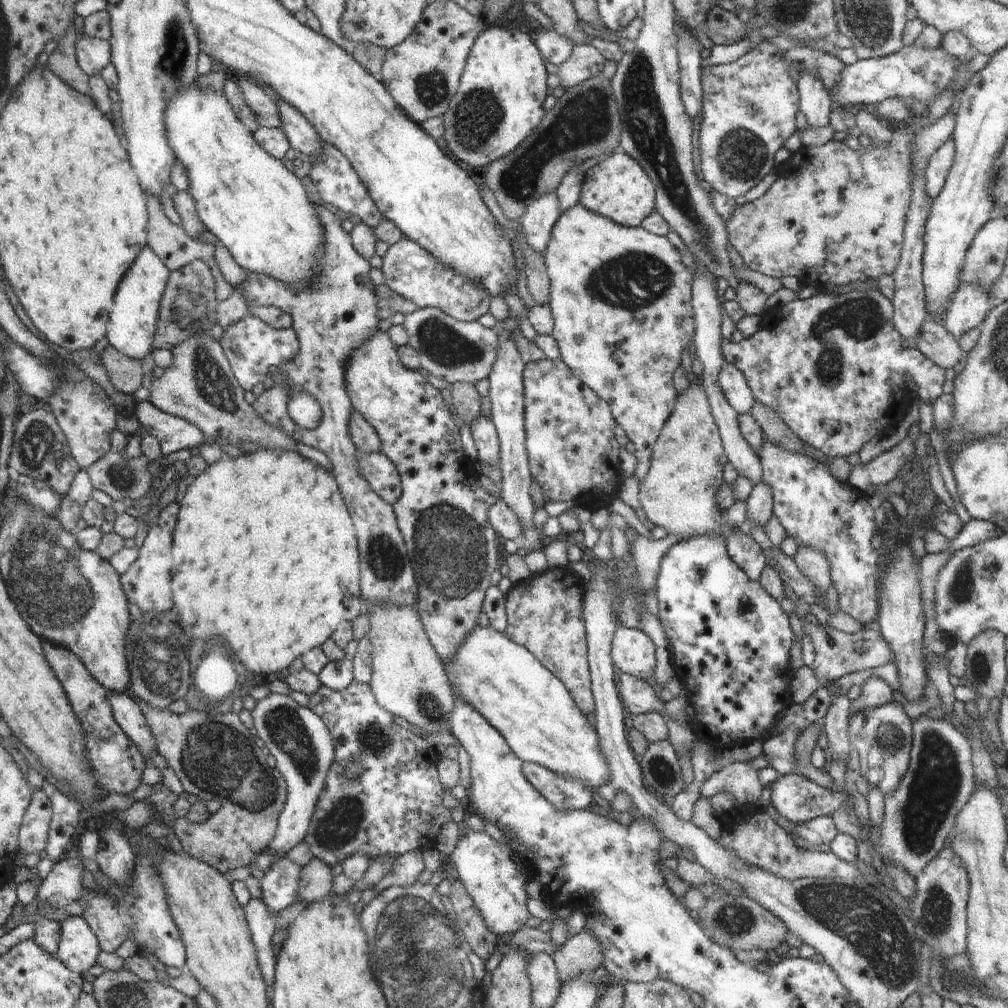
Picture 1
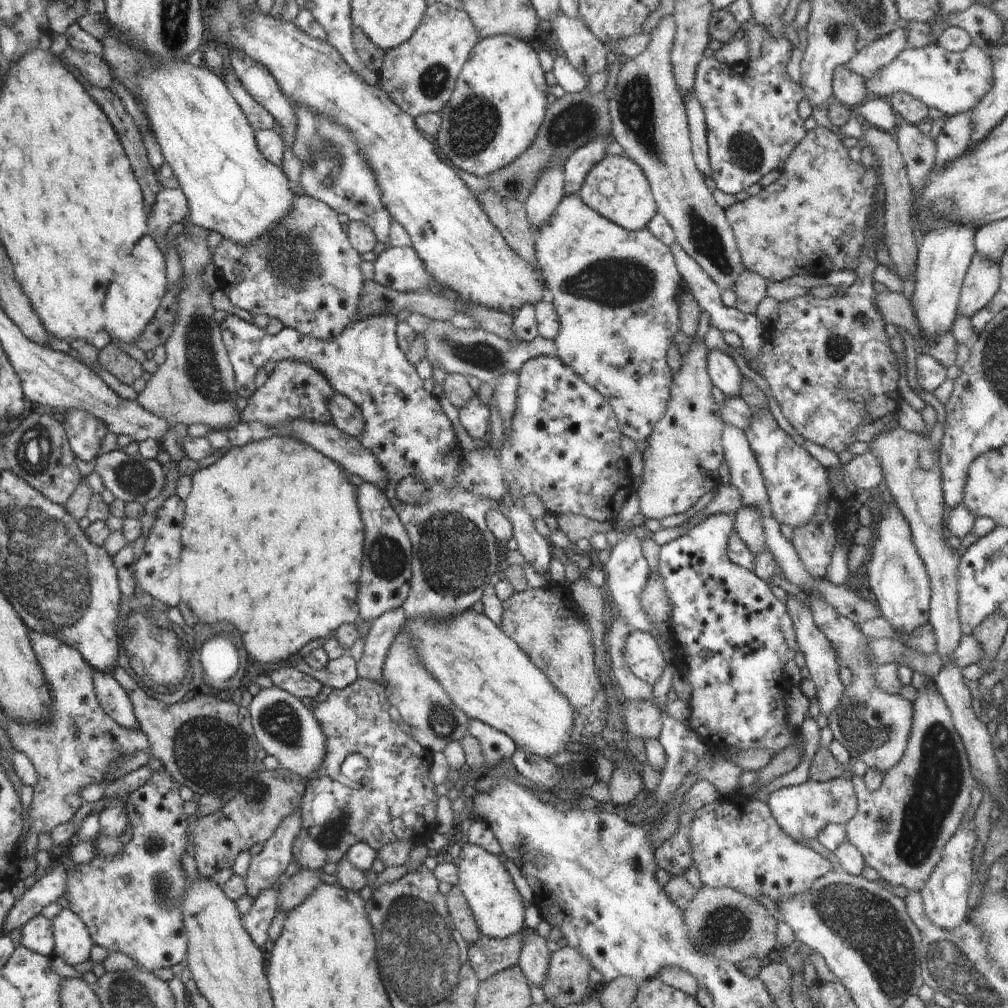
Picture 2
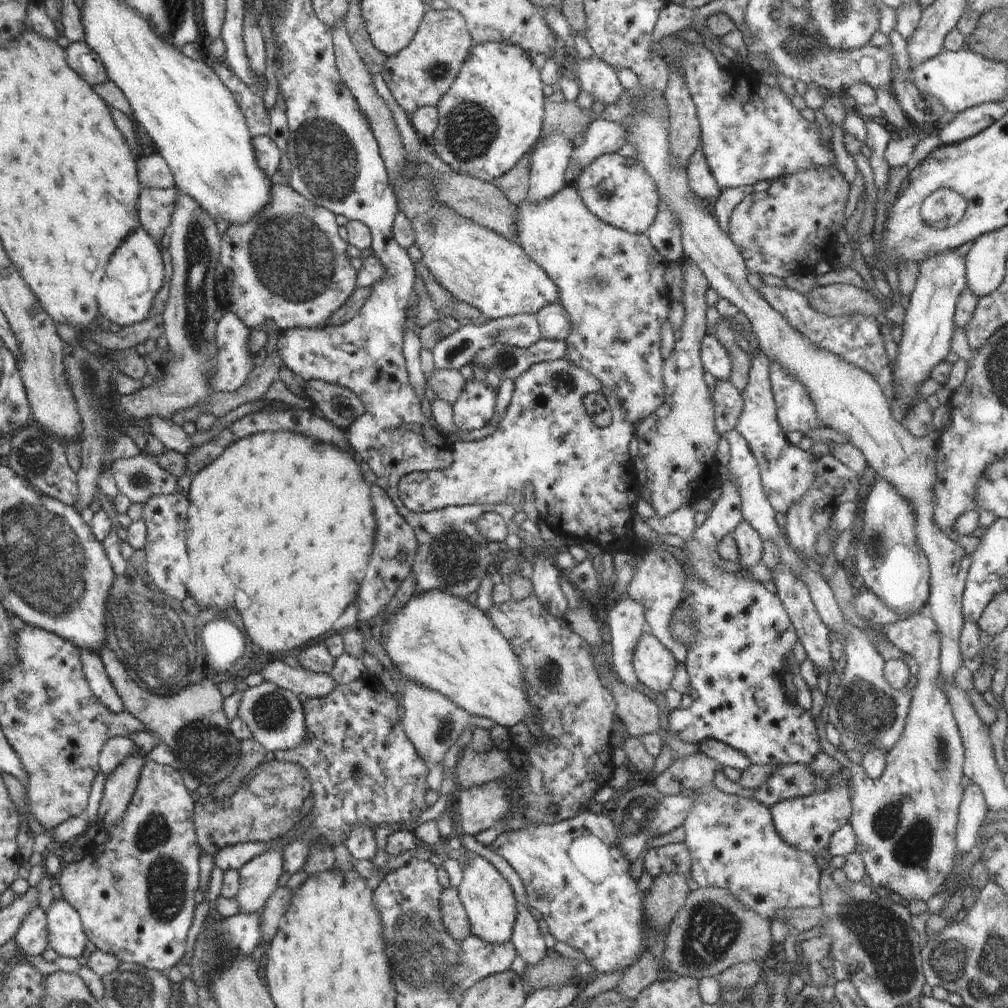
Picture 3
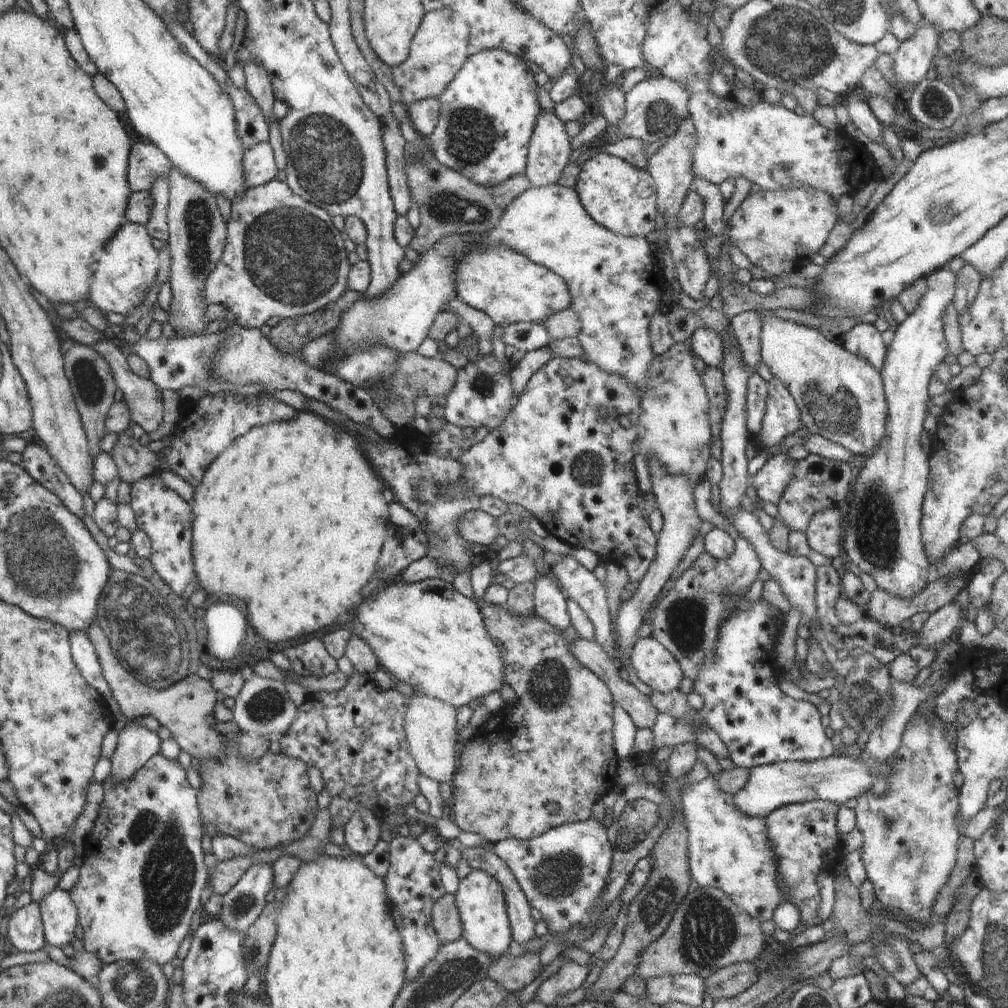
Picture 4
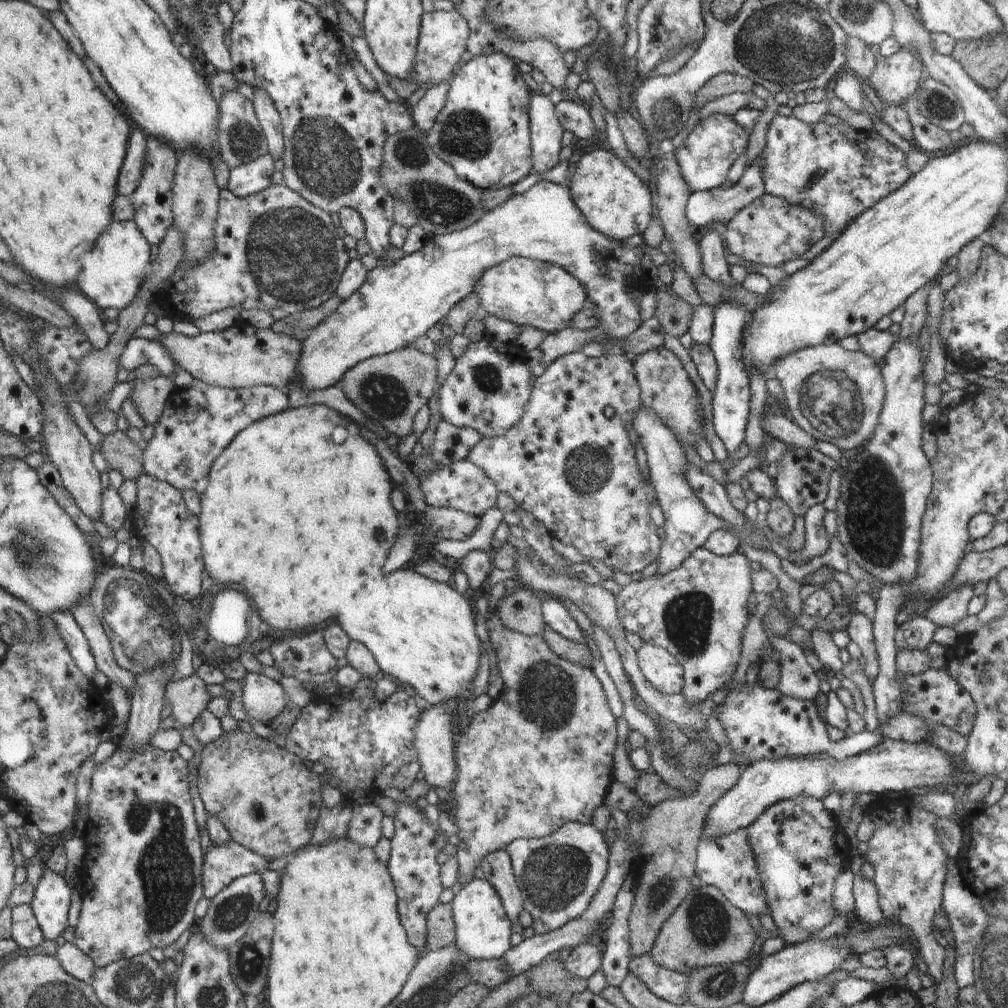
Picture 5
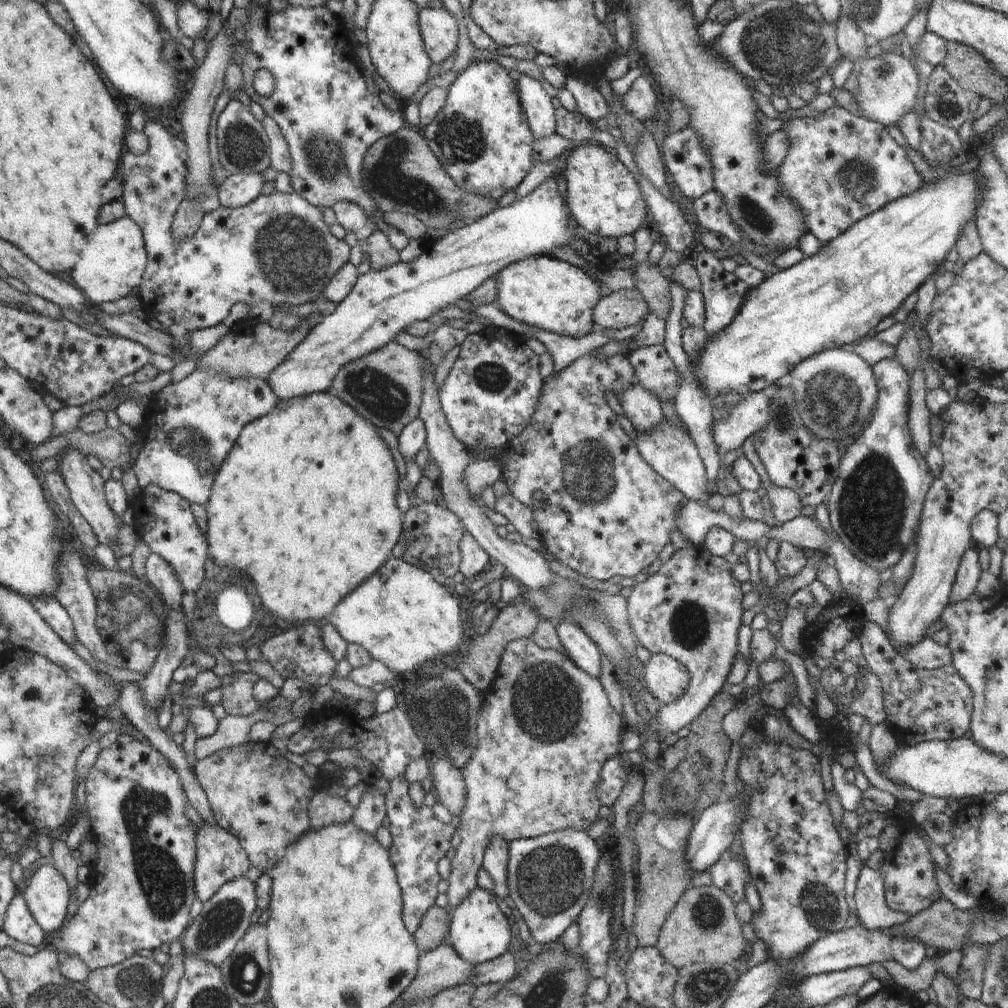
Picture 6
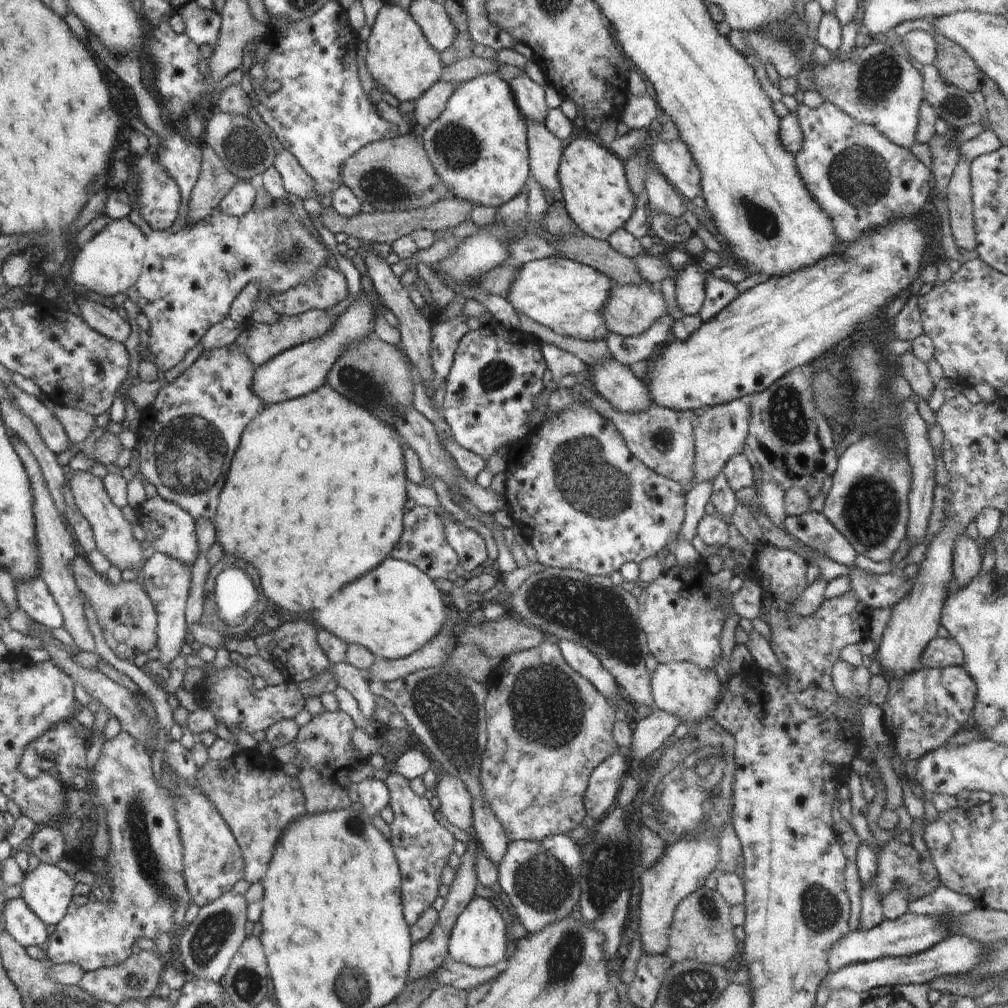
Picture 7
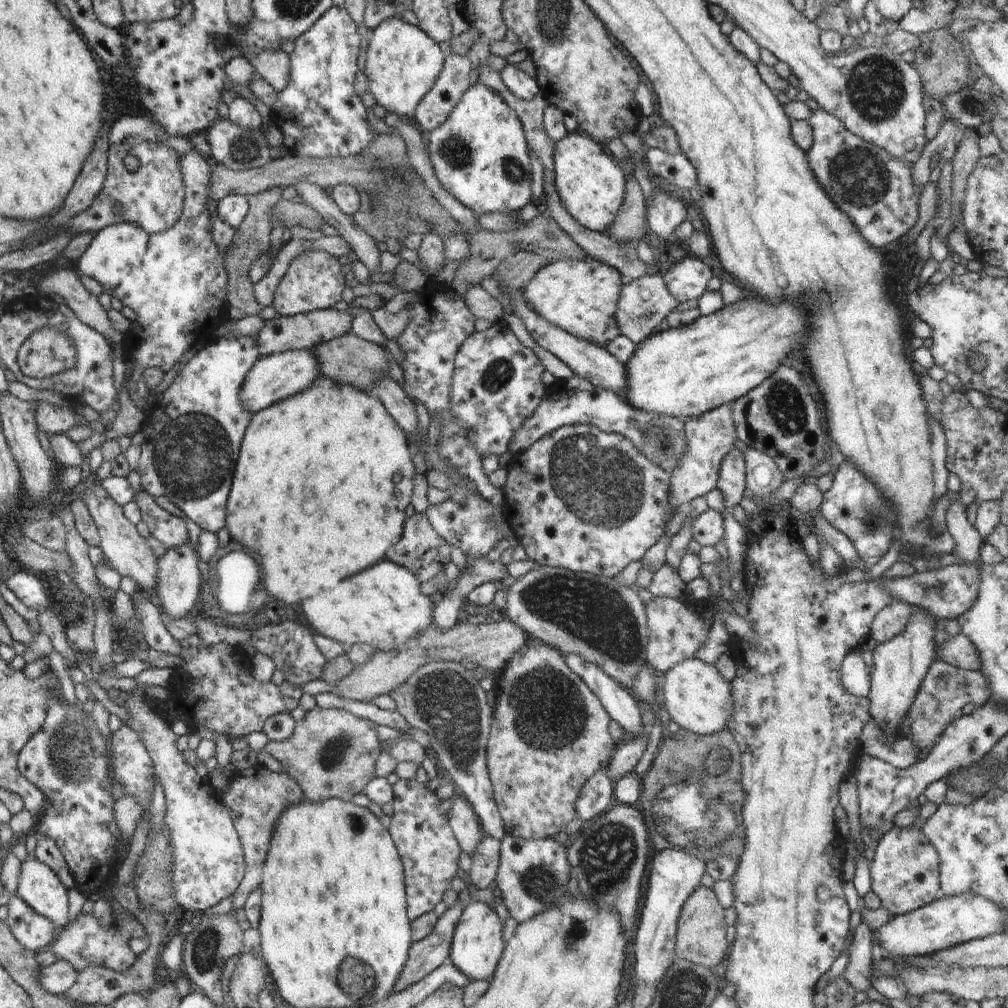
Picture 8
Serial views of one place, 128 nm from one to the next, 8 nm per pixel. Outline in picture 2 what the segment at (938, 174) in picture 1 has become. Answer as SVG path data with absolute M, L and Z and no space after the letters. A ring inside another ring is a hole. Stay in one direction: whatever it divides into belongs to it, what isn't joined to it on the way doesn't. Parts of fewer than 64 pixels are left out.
M971 112L949 116L938 134L935 145L935 164L945 165L960 156L971 144L975 124Z

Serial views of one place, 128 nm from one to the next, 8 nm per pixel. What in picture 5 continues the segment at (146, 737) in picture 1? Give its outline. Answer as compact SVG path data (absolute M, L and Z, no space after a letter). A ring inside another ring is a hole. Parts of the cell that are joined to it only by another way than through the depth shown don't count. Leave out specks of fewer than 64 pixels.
M58 610L58 612L52 612L48 615L48 618L54 622L58 634L62 636L62 640L64 640L66 648L68 648L68 652L70 652L78 669L88 680L94 681L94 675L98 671L96 660L90 652L86 636L78 627L74 616L70 612Z

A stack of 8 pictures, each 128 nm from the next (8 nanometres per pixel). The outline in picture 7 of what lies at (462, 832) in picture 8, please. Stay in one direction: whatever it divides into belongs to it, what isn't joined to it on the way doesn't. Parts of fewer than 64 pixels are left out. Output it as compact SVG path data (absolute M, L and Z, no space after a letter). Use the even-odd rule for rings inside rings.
M442 773L436 783L435 796L440 801L439 810L450 824L471 832L473 824L472 796L462 780Z

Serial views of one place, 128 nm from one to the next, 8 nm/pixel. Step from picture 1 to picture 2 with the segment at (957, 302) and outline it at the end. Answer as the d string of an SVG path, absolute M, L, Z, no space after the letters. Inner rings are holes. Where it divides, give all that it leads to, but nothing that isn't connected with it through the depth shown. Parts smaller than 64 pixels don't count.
M975 251L961 288L958 313L968 318L986 306L998 292L999 263Z

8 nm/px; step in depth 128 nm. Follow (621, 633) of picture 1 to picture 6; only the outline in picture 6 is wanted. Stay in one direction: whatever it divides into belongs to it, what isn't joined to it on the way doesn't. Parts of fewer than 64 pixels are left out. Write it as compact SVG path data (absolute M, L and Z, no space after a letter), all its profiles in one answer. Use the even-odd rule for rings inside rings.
M663 653L652 654L644 666L645 682L653 698L664 707L687 692L690 674L686 668Z

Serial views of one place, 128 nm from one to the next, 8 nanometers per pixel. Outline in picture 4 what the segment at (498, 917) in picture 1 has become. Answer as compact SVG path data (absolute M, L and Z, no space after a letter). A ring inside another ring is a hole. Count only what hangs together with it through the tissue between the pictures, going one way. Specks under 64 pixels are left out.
M472 869L464 879L460 879L455 896L464 930L463 938L470 942L470 946L488 954L488 956L494 956L494 958L508 953L513 938L506 909L506 896L504 896L500 882L484 870Z

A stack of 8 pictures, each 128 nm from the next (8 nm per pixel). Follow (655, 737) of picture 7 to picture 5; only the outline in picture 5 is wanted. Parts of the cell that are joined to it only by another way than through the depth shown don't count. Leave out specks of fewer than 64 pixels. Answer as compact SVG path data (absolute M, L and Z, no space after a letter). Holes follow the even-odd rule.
M701 547L694 550L678 568L660 576L655 574L640 582L630 582L628 586L622 587L620 594L615 598L617 614L626 632L638 634L644 643L660 646L678 660L683 669L684 680L681 694L690 706L701 707L702 700L706 700L708 696L732 682L741 657L744 629L749 623L747 601L753 592L754 572L750 562L739 552L731 556L718 557Z

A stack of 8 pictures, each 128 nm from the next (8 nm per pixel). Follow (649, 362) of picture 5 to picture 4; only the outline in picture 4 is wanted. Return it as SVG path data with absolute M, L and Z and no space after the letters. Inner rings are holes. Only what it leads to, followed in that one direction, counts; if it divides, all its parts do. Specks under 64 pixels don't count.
M691 340L676 342L665 354L656 355L648 370L638 424L638 448L645 456L656 456L668 474L684 474L692 484L704 480L713 439L709 424L709 401L700 373L695 368Z

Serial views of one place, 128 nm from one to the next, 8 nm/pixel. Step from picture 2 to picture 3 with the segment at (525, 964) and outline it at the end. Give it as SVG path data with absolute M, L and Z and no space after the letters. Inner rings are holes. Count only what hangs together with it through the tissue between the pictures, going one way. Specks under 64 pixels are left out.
M517 902L516 910L512 938L514 948L526 964L536 964L546 956L548 948L544 944L544 937L540 934L538 923L532 917L528 906Z

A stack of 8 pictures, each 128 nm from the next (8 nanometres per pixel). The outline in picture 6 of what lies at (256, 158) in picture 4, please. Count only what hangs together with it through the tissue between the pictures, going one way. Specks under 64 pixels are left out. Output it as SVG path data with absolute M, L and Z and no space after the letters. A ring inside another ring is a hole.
M264 174L229 175L217 188L220 205L237 208L250 204L262 195L264 184Z

